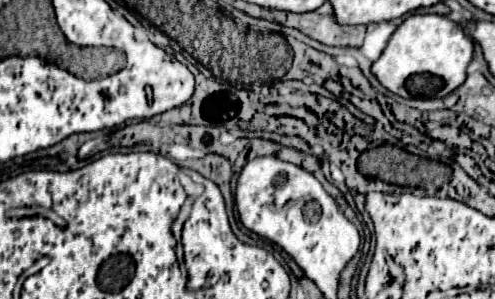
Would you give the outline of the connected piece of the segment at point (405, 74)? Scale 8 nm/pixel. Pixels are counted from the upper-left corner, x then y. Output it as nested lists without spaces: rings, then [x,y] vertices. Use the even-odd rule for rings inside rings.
[[[413,14],[393,32],[387,48],[383,50],[381,58],[377,62],[373,62],[371,70],[377,76],[377,80],[397,96],[403,96],[403,98],[443,98],[443,96],[451,94],[453,90],[457,90],[465,82],[467,66],[473,58],[473,50],[475,50],[475,44],[463,32],[461,24],[449,20],[447,16],[439,16],[439,14],[421,14],[421,16]]]

